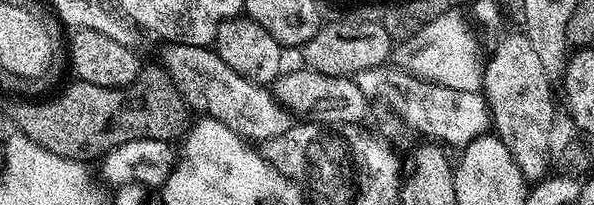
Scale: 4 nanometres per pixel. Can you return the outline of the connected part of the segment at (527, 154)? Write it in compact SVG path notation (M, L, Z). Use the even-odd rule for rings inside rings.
M514 36L498 47L481 92L490 107L493 131L527 178L545 177L550 164L550 139L554 136L554 96L550 93L550 80L551 73L544 70L529 38Z

